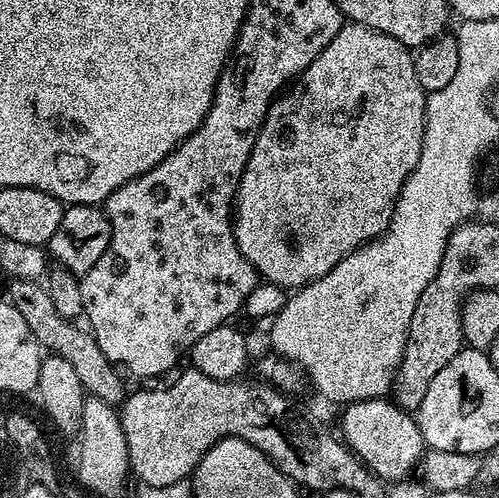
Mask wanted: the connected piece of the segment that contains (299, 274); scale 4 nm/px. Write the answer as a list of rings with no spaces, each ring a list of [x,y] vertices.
[[[347,21],[332,36],[328,48],[308,64],[308,68],[293,79],[292,85],[285,91],[286,95],[275,97],[270,104],[270,111],[258,129],[256,140],[252,144],[252,152],[244,164],[244,172],[240,176],[238,191],[234,197],[234,239],[240,252],[254,266],[259,279],[271,282],[282,287],[287,292],[299,290],[312,280],[320,280],[344,256],[352,253],[357,246],[362,246],[374,238],[379,238],[388,228],[392,220],[392,212],[408,176],[416,168],[416,160],[420,160],[420,148],[424,140],[424,124],[426,123],[426,96],[425,90],[420,88],[420,80],[416,80],[414,54],[400,40],[388,36],[384,32],[376,32],[372,28],[362,26],[358,22]]]

